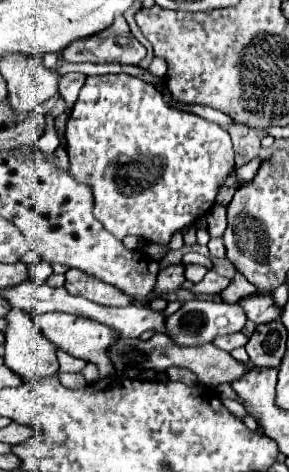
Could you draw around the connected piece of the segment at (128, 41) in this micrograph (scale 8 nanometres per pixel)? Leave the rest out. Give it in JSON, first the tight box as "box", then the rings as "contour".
{"box":[63,16,145,64],"contour":[[[123,16],[115,18],[115,24],[99,36],[89,36],[87,40],[75,40],[63,50],[65,62],[119,62],[119,64],[139,64],[145,56],[145,48],[133,38]]]}

